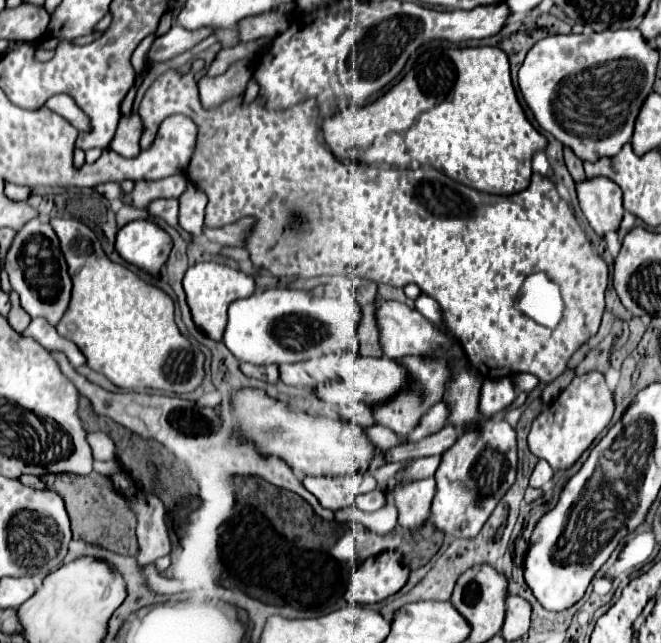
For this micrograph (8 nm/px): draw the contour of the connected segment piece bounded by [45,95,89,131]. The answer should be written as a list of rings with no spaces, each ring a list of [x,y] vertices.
[[[53,95],[53,97],[47,99],[45,107],[49,107],[55,113],[59,113],[61,117],[65,117],[73,125],[79,125],[79,119],[81,119],[81,127],[75,127],[79,131],[83,131],[83,129],[87,131],[89,129],[87,117],[81,113],[81,109],[75,105],[75,101],[71,97],[67,97],[67,95]]]

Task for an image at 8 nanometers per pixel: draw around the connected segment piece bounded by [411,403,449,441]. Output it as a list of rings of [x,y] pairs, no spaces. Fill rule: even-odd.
[[[437,403],[433,409],[429,409],[425,413],[425,417],[421,419],[421,423],[413,431],[411,441],[421,441],[421,439],[437,433],[439,429],[443,429],[443,425],[447,425],[447,417],[449,417],[447,403]]]

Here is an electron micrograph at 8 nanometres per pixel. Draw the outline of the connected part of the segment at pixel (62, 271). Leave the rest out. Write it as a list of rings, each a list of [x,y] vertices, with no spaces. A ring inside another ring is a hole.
[[[33,219],[21,231],[17,231],[15,241],[7,253],[5,271],[9,273],[13,289],[21,297],[21,307],[31,317],[45,317],[51,325],[57,325],[61,321],[71,301],[73,283],[67,273],[67,263],[59,249],[59,239],[47,221]]]

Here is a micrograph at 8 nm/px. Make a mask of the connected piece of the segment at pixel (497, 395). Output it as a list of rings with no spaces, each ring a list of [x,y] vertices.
[[[487,379],[481,387],[481,399],[479,399],[479,413],[485,417],[493,417],[499,411],[507,409],[515,401],[515,389],[511,385],[511,379]]]

